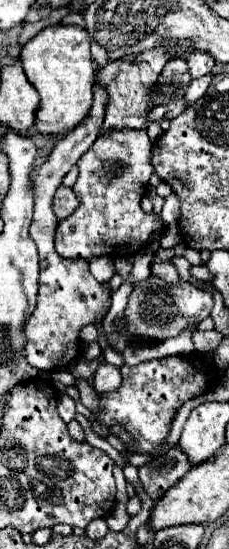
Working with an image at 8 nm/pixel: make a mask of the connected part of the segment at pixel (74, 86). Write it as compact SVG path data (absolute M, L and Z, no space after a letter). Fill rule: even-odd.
M52 25L42 29L20 49L22 69L40 93L40 107L36 113L36 129L40 133L60 133L74 129L92 107L94 67L90 55L88 33L78 25Z

